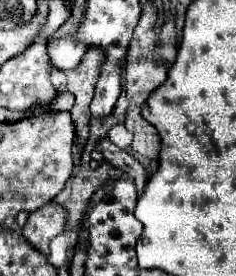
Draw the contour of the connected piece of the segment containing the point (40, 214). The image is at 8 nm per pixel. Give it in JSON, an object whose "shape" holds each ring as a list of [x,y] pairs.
{"shape":[[[48,202],[48,206],[42,206],[34,210],[22,228],[22,236],[42,254],[50,254],[50,240],[58,234],[62,234],[66,224],[66,210],[60,204]]]}

